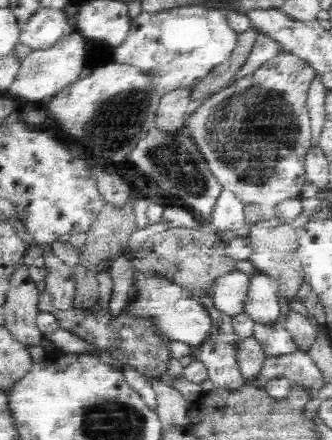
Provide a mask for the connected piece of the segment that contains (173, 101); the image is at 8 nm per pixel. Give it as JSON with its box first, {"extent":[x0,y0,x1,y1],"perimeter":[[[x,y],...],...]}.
{"extent":[156,86,192,132],"perimeter":[[[181,86],[165,92],[160,99],[160,104],[156,114],[158,128],[164,132],[172,132],[180,128],[184,113],[188,110],[188,105],[192,100],[192,87]]]}

